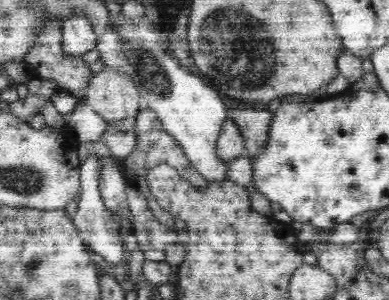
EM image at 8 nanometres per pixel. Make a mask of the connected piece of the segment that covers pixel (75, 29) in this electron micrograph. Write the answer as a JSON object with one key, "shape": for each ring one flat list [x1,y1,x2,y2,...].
{"shape":[[71,16,62,22,62,48,64,55,83,56,93,50,98,39,98,29,85,16]]}

